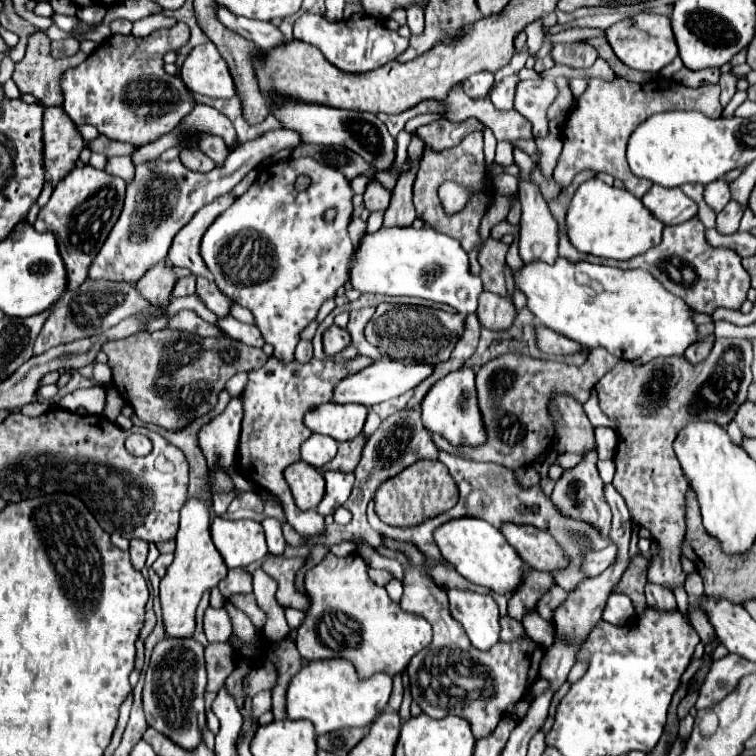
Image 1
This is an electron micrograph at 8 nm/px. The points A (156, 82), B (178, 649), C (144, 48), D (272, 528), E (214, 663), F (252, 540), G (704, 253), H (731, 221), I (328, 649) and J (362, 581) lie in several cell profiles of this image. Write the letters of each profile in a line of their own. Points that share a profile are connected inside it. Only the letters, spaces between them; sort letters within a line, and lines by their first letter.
A C
B
D
E
F
G
H
I J

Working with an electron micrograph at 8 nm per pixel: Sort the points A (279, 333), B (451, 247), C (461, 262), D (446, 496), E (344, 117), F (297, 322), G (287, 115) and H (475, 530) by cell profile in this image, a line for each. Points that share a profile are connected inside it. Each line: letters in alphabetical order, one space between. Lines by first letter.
A F
B C
D
E G
H

